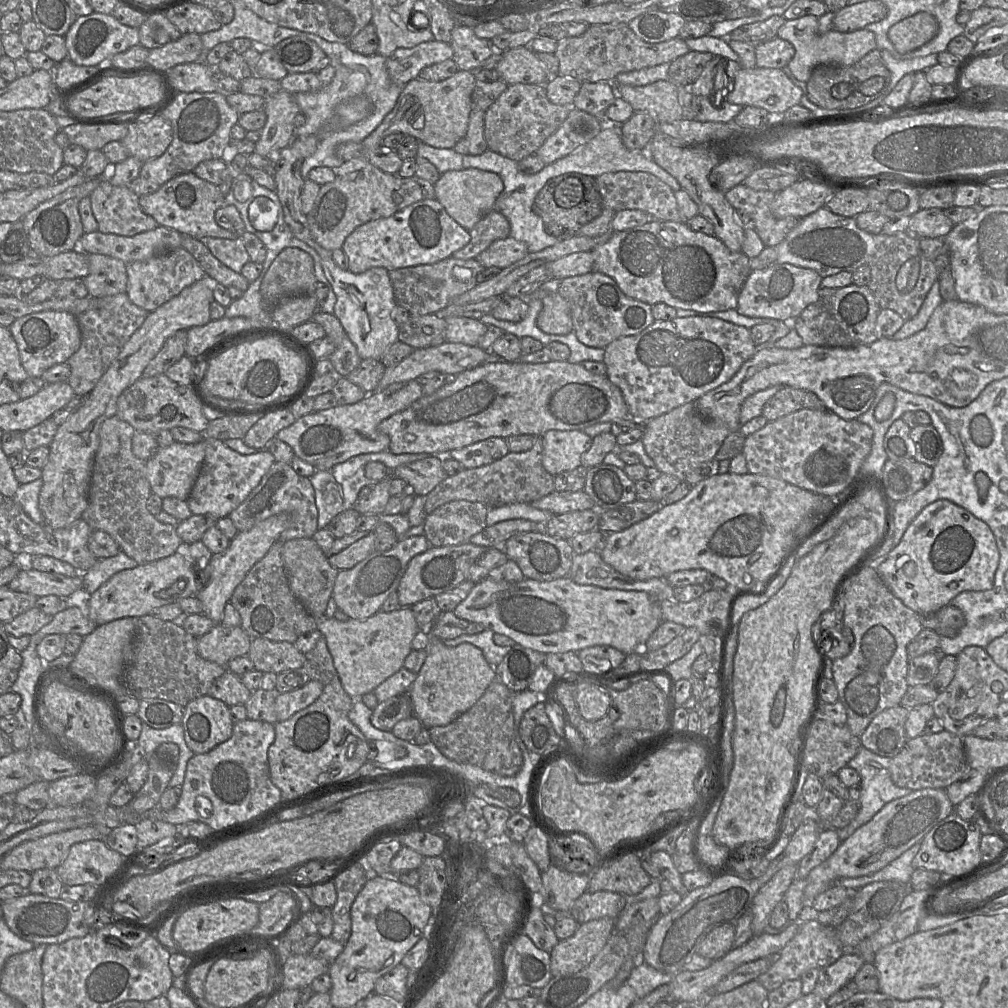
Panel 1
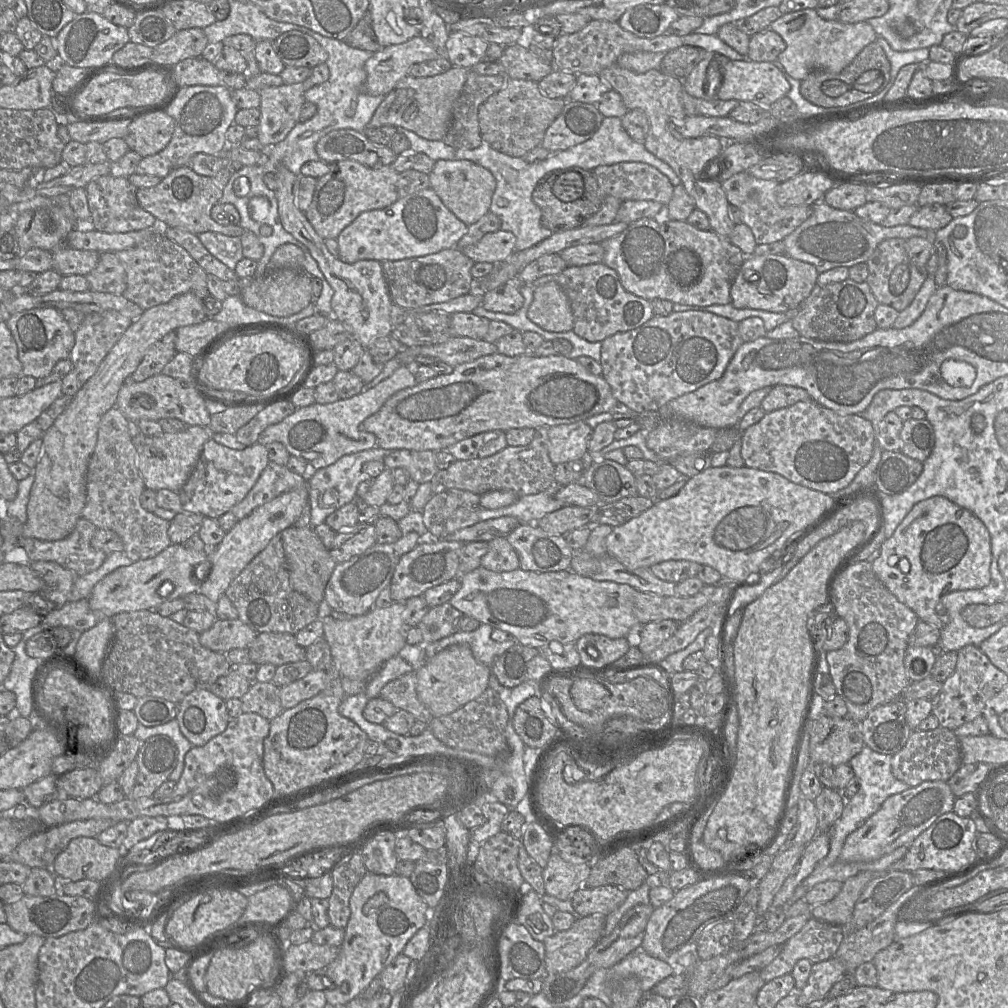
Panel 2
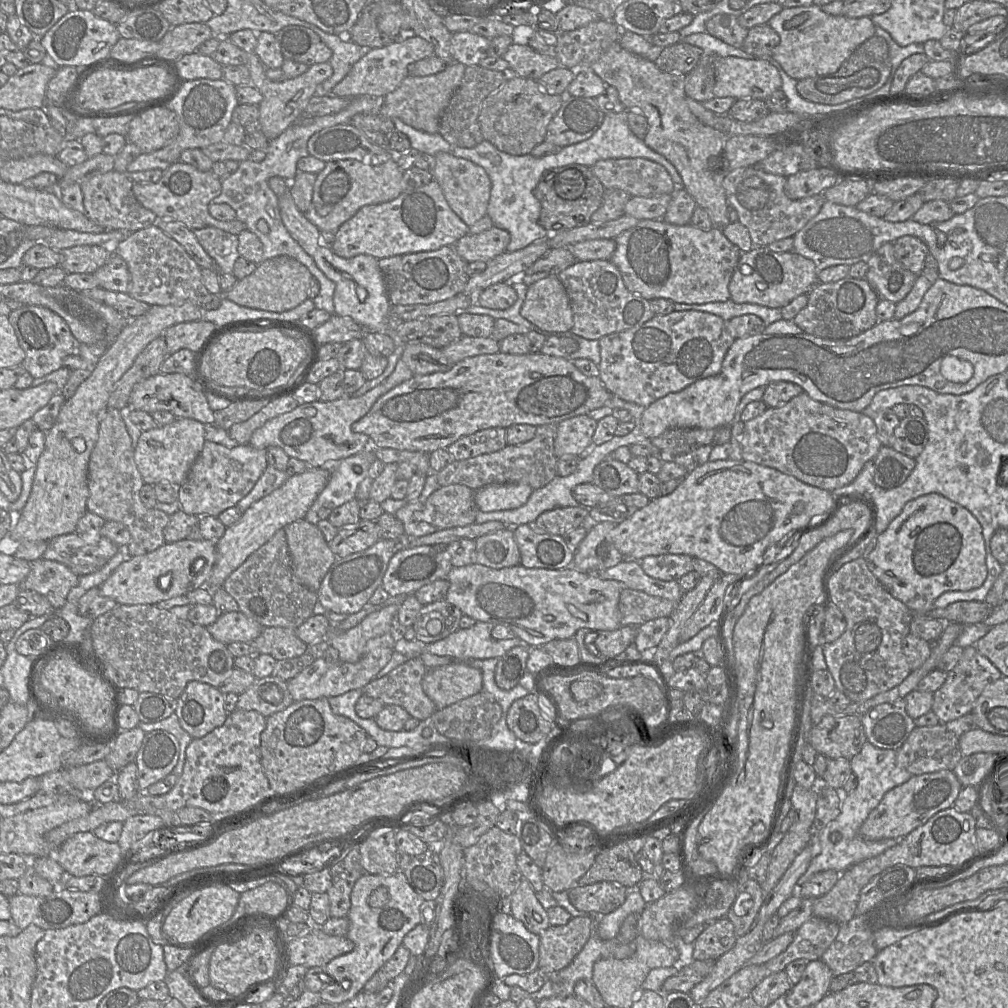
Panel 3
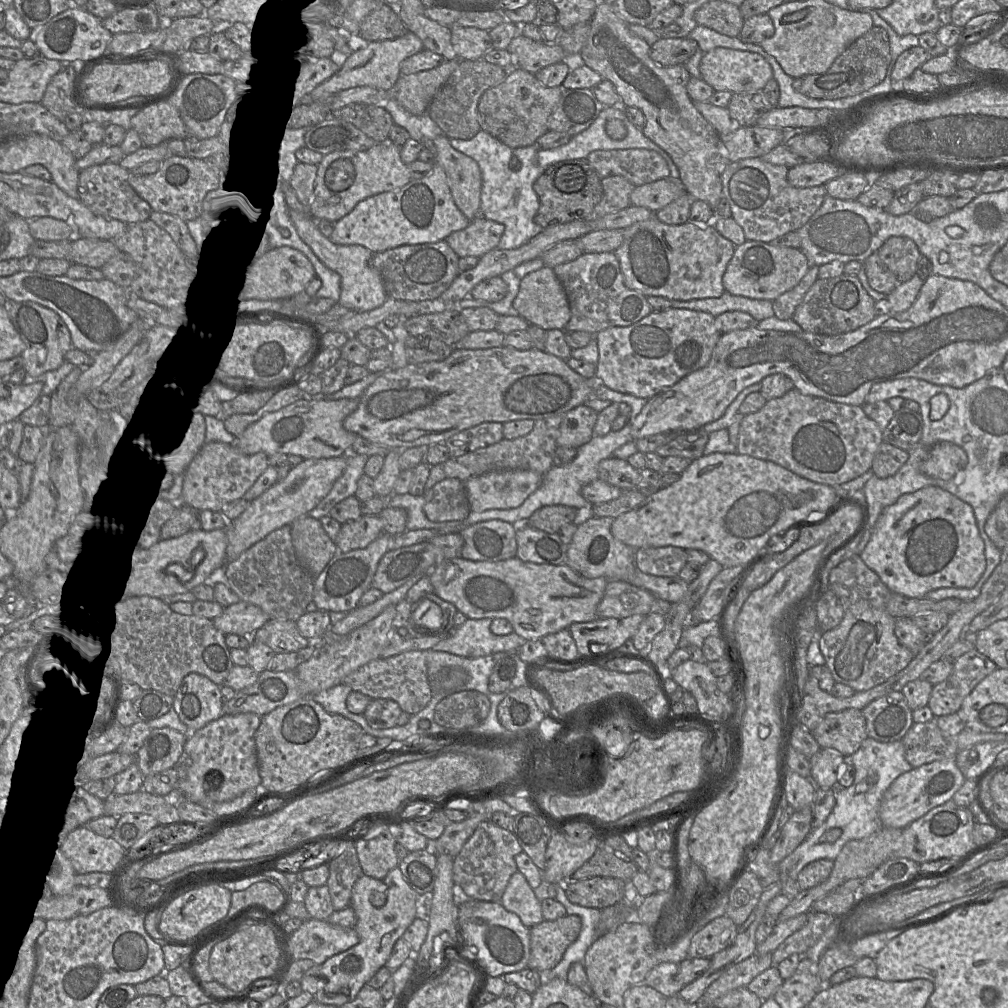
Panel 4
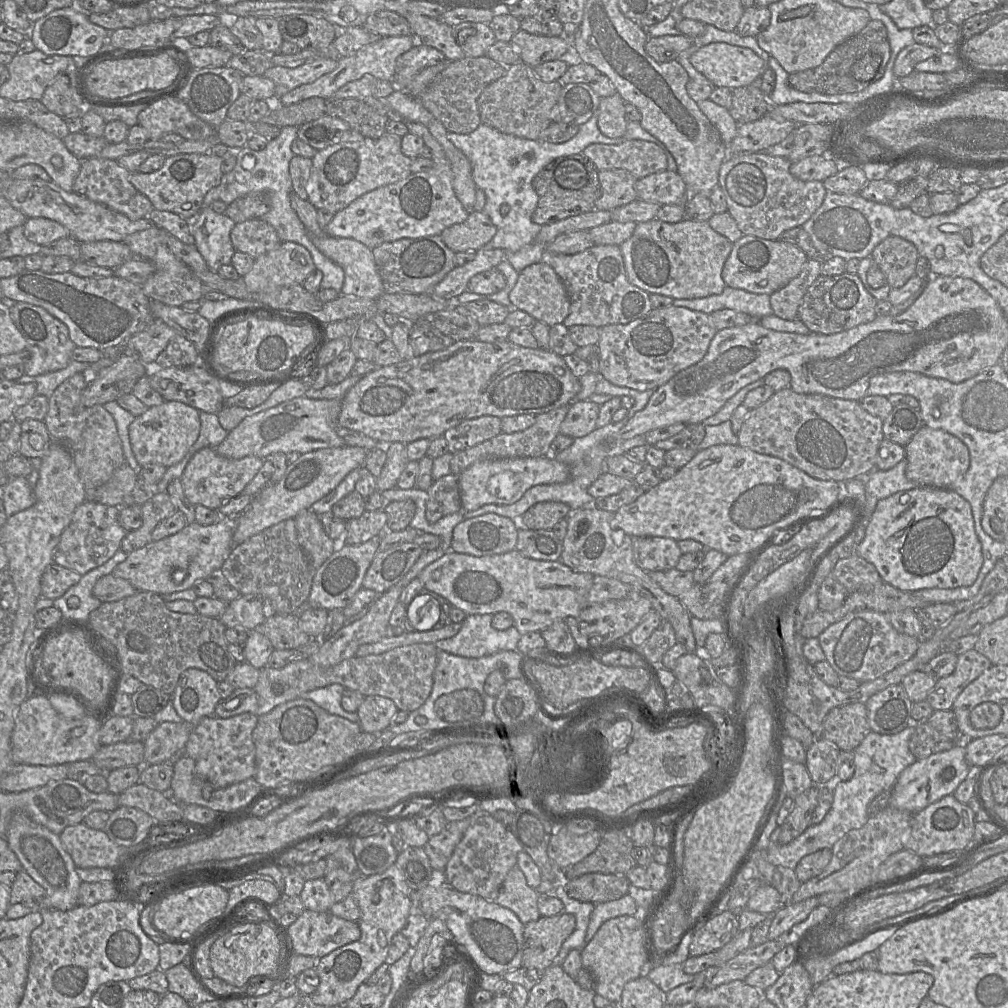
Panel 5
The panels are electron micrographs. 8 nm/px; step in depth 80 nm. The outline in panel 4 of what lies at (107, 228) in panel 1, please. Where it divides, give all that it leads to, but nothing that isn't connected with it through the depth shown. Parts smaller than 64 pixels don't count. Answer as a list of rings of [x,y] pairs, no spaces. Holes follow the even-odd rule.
[[[120,163],[100,164],[80,171],[78,180],[79,200],[94,214],[122,221],[128,225],[150,219],[152,208],[130,185],[131,172]]]

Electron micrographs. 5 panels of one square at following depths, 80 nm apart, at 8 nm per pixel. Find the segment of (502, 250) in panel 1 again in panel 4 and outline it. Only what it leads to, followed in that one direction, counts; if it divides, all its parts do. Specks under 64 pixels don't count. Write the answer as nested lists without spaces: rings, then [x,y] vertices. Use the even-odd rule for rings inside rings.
[[[478,215],[462,230],[451,233],[445,239],[453,251],[461,258],[482,257],[498,247],[504,233],[502,224]]]

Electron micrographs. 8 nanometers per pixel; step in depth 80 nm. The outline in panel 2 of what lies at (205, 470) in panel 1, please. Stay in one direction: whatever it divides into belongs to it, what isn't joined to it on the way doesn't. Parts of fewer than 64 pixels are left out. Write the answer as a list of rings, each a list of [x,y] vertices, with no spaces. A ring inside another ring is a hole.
[[[210,438],[204,444],[191,475],[179,491],[183,510],[187,513],[218,519],[246,497],[268,462],[267,447],[262,443],[236,450]]]

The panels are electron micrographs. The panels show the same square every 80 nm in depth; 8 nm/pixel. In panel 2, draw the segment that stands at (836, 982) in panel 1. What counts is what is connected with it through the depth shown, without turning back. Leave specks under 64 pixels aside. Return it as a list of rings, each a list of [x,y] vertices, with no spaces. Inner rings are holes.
[[[834,957],[814,963],[808,982],[798,991],[798,1004],[803,1007],[814,1007],[827,999],[831,987],[847,973],[844,963]]]

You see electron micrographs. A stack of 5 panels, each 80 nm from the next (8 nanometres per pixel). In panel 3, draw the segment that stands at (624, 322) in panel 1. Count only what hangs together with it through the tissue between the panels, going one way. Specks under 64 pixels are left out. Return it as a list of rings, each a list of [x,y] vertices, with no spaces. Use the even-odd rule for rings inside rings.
[[[610,260],[577,261],[558,274],[569,298],[573,326],[571,333],[587,340],[599,340],[603,336],[637,327],[655,314],[648,300],[631,293],[624,285],[618,268]]]

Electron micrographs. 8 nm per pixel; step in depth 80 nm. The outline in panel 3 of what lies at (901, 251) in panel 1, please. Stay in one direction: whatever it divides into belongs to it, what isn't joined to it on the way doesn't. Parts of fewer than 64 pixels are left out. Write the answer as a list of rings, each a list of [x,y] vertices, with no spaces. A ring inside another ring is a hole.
[[[893,242],[884,243],[867,261],[868,270],[865,279],[875,286],[880,299],[897,304],[903,300],[912,289],[917,275],[904,268],[896,259]]]

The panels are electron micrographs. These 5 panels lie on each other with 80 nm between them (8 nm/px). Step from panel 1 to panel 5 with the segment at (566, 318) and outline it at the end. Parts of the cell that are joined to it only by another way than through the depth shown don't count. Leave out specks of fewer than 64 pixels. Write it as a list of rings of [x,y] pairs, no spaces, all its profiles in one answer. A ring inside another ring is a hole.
[[[543,262],[529,265],[519,273],[517,282],[509,293],[509,300],[515,308],[549,327],[563,323],[569,314],[570,302],[564,285],[554,269]]]

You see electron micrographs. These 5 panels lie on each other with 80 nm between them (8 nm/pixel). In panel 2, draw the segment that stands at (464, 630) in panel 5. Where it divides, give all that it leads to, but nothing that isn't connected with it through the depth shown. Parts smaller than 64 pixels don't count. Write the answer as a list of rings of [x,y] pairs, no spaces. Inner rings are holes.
[[[480,624],[472,632],[459,631],[434,643],[424,644],[426,659],[432,658],[453,645],[466,644],[470,647],[474,658],[478,662],[491,667],[501,655],[517,643],[516,640],[495,642],[491,638],[493,630],[494,628],[490,625]]]

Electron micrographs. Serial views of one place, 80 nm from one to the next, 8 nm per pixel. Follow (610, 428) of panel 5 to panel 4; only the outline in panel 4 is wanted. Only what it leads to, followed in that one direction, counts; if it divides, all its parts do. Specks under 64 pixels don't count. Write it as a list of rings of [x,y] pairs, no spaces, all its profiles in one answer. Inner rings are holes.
[[[628,423],[619,431],[611,430],[605,436],[593,435],[592,438],[576,449],[576,456],[572,462],[566,465],[553,467],[543,476],[542,484],[524,501],[522,505],[512,509],[490,509],[483,512],[471,511],[468,517],[463,520],[464,526],[469,526],[481,521],[503,520],[513,524],[515,527],[526,523],[529,517],[539,508],[550,505],[565,505],[576,508],[577,516],[574,520],[576,526],[580,525],[593,516],[592,504],[587,501],[581,493],[582,488],[598,479],[599,463],[613,456],[616,449],[633,441],[631,435],[631,424]]]

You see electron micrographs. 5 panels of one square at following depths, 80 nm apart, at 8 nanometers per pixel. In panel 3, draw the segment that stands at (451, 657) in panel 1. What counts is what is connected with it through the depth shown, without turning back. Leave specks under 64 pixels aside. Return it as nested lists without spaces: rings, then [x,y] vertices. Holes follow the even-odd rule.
[[[454,662],[428,669],[422,687],[437,709],[443,709],[479,693],[483,687],[483,678],[479,669]]]

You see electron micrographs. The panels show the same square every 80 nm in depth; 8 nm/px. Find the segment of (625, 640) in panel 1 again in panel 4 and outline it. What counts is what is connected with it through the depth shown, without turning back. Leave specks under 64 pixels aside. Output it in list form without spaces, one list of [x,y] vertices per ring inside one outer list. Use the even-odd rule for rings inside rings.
[[[517,556],[502,561],[471,561],[463,557],[447,559],[430,571],[429,579],[434,587],[434,593],[441,599],[452,603],[468,619],[503,618],[508,620],[514,631],[526,640],[540,639],[548,634],[556,633],[562,629],[568,629],[572,623],[590,622],[598,618],[597,607],[603,598],[608,580],[604,577],[588,578],[565,565],[536,564],[520,560]]]

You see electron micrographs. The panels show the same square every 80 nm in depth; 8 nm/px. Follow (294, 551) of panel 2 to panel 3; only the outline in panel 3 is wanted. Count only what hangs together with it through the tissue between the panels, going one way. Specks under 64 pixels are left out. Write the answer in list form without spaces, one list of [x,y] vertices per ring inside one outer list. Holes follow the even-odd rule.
[[[306,519],[292,522],[283,529],[295,579],[317,593],[336,556],[318,526]]]

